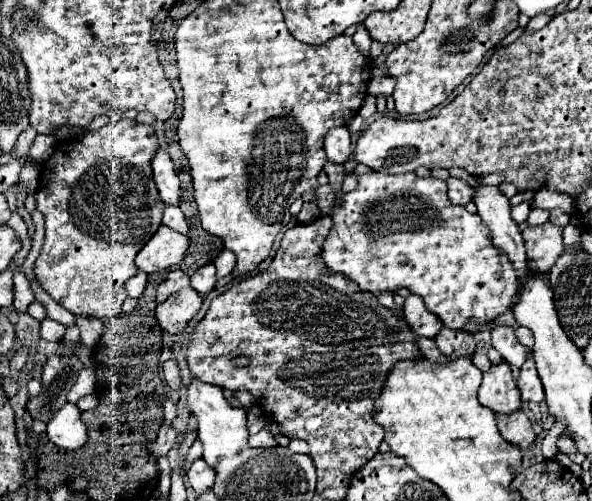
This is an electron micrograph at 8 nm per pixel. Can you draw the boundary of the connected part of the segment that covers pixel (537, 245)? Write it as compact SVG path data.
M545 222L541 226L527 226L523 240L527 248L527 260L533 268L549 272L557 258L563 254L563 226Z

